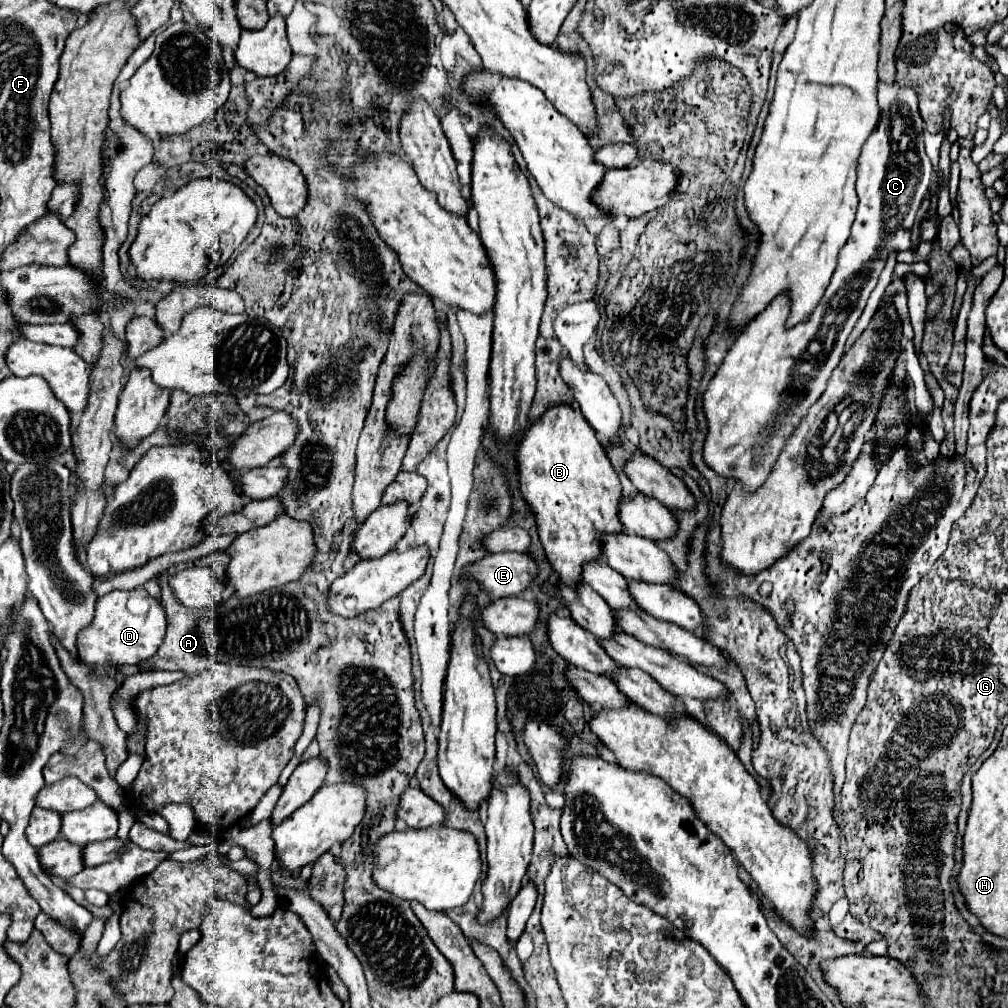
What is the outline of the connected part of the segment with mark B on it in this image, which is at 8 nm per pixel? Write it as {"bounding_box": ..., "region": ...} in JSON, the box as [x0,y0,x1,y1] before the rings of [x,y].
{"bounding_box":[515,404,623,588],"region":[[[567,404],[549,408],[543,420],[535,420],[523,432],[515,462],[519,492],[535,516],[547,560],[563,584],[573,588],[581,580],[583,562],[601,560],[599,534],[623,530],[617,514],[621,498],[619,476],[593,428],[583,420],[581,410],[577,406],[567,408]]]}

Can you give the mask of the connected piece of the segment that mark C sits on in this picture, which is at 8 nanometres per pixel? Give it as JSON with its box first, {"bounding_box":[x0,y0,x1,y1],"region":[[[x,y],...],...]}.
{"bounding_box":[703,84,945,492],"region":[[[879,84],[879,112],[879,124],[875,132],[867,138],[867,144],[863,144],[863,152],[859,154],[857,218],[853,222],[847,244],[839,252],[839,264],[823,300],[819,302],[819,306],[807,322],[797,324],[791,330],[783,326],[789,314],[789,298],[781,294],[777,300],[773,300],[771,306],[767,306],[767,310],[763,312],[763,316],[759,314],[753,322],[747,324],[747,328],[743,328],[743,332],[737,336],[735,344],[723,358],[713,380],[709,382],[707,390],[703,392],[703,414],[707,420],[703,460],[719,476],[727,480],[737,480],[745,492],[755,492],[755,488],[763,486],[763,480],[767,480],[771,468],[775,466],[775,460],[779,458],[779,452],[783,452],[787,444],[787,436],[791,436],[791,432],[801,424],[803,416],[807,416],[807,408],[811,408],[811,404],[815,404],[815,400],[819,400],[819,396],[825,392],[831,372],[841,362],[845,340],[851,334],[871,290],[877,284],[887,254],[891,250],[909,250],[911,246],[913,220],[921,206],[921,200],[929,192],[929,184],[933,178],[931,162],[939,164],[939,148],[945,136],[943,132],[923,132],[923,120],[919,116],[917,94],[913,88],[901,88],[897,84]]]}

